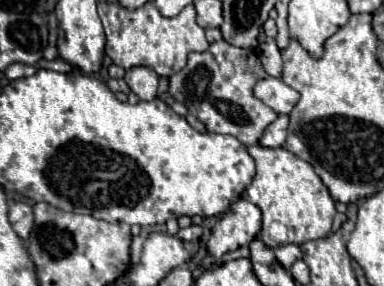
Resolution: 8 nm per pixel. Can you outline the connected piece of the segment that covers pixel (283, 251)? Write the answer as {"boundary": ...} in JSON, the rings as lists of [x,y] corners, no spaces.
{"boundary":[[[281,245],[275,247],[275,257],[285,269],[289,269],[297,259],[301,259],[301,249],[297,245]]]}

